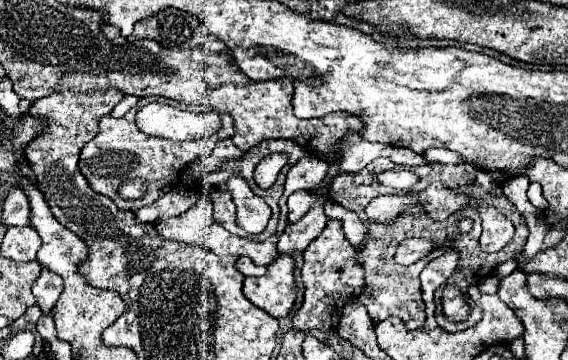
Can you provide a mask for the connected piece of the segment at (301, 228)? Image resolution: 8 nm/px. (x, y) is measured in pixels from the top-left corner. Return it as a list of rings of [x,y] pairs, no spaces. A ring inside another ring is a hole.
[[[312,206],[298,222],[288,224],[278,240],[278,252],[298,258],[304,254],[308,244],[320,236],[322,228],[326,226],[326,214],[322,206]]]

